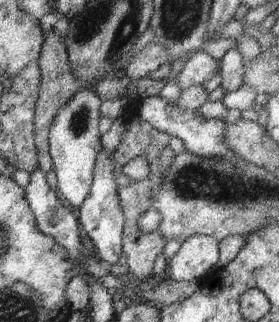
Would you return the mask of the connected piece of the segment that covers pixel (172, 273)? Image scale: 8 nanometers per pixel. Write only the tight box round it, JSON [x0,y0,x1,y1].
[167,235,218,281]

